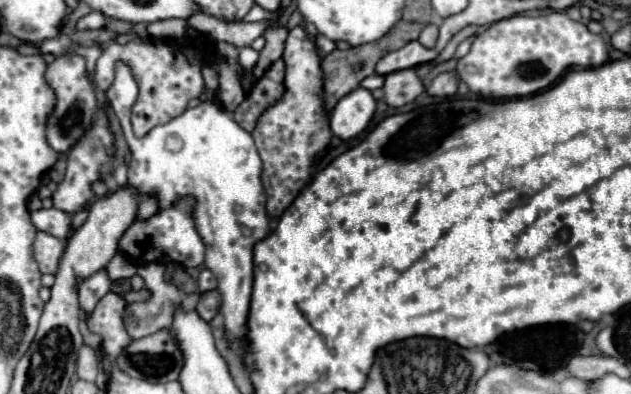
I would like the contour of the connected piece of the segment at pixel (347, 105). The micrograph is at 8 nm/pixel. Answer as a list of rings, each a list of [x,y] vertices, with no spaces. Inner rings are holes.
[[[357,87],[333,107],[333,113],[329,117],[331,131],[341,139],[351,139],[369,125],[373,113],[375,113],[375,99],[371,91]]]

